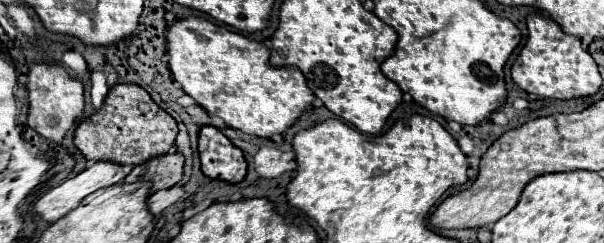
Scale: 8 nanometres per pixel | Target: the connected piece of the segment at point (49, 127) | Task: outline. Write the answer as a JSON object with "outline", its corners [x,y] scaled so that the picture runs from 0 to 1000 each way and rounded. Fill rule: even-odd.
{"outline":[[[58,263],[48,288],[45,370],[48,370],[48,494],[45,494],[45,519],[51,519],[71,568],[101,593],[108,551],[114,543],[114,527],[121,527],[137,486],[137,453],[141,453],[137,346],[127,321],[114,313],[98,272]]]}

